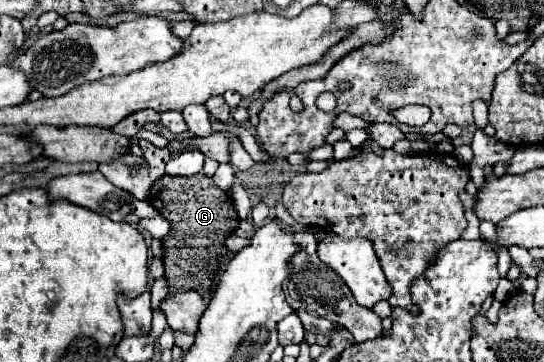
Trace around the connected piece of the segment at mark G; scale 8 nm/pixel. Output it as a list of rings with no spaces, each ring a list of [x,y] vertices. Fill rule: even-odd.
[[[195,173],[189,177],[163,175],[153,183],[147,201],[171,223],[171,231],[163,237],[163,263],[165,279],[171,289],[169,295],[195,289],[201,297],[209,299],[221,269],[233,259],[233,253],[223,245],[223,239],[239,223],[231,197],[219,189],[211,177]]]

